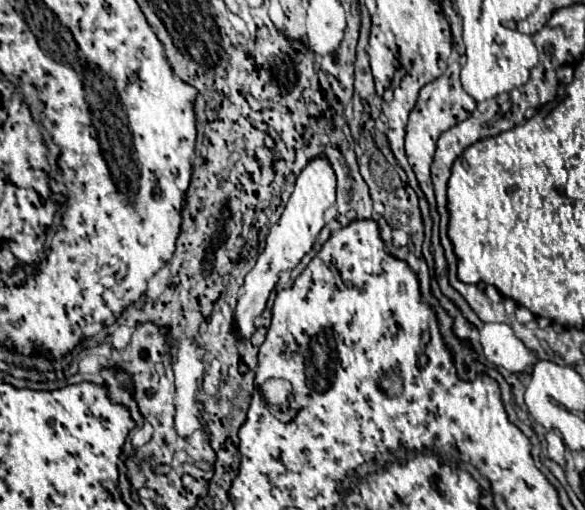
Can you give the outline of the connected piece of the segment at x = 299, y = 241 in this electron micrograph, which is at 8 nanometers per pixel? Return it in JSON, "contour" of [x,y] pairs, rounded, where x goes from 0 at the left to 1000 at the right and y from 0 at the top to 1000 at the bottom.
{"contour":[[[556,304],[532,312],[511,339],[511,347],[504,355],[504,375],[501,375],[497,390],[491,394],[491,406],[487,406],[480,429],[460,453],[453,492],[443,500],[436,524],[422,535],[419,555],[412,563],[412,578],[409,578],[405,606],[402,606],[405,641],[412,641],[412,657],[429,661],[436,653],[432,625],[450,614],[453,594],[477,551],[477,539],[484,531],[504,527],[511,520],[511,512],[518,508],[518,500],[525,500],[532,492],[538,469],[545,465],[545,457],[556,441],[552,414],[559,406],[573,402],[573,355],[576,355],[573,335]]]}

